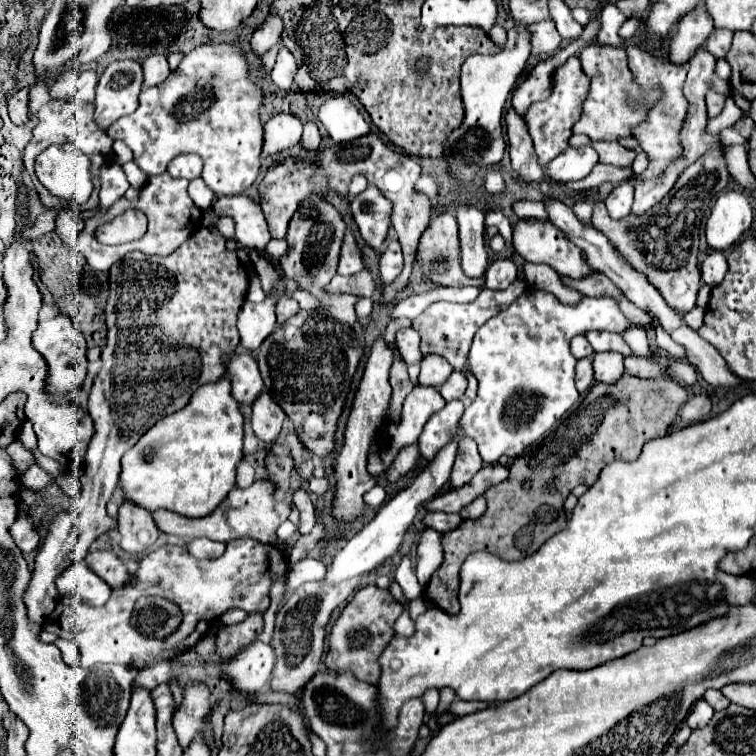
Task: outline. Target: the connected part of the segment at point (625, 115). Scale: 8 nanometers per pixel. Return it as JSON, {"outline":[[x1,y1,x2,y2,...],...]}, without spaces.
{"outline":[[599,45,583,47,581,65,591,79,591,87,587,99,583,101,581,117,573,125,573,133,583,133,591,141,617,141,619,137,631,137,631,131,645,121,649,109,663,97,661,89,651,89,649,95,645,95,645,91,633,79,633,73,627,65,627,53,623,49]]}

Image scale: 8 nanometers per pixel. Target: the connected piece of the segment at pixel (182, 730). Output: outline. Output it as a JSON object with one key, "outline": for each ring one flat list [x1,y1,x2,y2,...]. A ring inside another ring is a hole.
{"outline":[[195,681,183,685,183,689,185,689,183,705,179,707,179,711,173,717,177,741,179,741,181,749,185,751,189,747,189,743,197,735,201,735,203,741,207,743,209,751,213,753,213,749,215,749,213,729,211,729,211,721,207,717,211,713,209,689,205,687,205,683,195,683]]}

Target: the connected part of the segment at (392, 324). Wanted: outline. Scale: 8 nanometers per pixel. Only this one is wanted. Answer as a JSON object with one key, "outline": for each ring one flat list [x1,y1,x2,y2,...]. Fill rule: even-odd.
{"outline":[[402,318,399,320,392,320,387,325,382,337,389,343,389,345,393,344,395,341,395,335,399,329,403,327,410,327,412,325,412,321,407,318]]}

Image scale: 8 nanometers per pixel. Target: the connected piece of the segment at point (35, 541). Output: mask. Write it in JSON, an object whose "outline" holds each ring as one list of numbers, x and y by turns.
{"outline":[[21,515,13,525,11,525,11,537,15,541,15,545,23,551,29,553,33,549,37,549,39,545,39,535,35,531,35,527,29,521,29,515]]}

